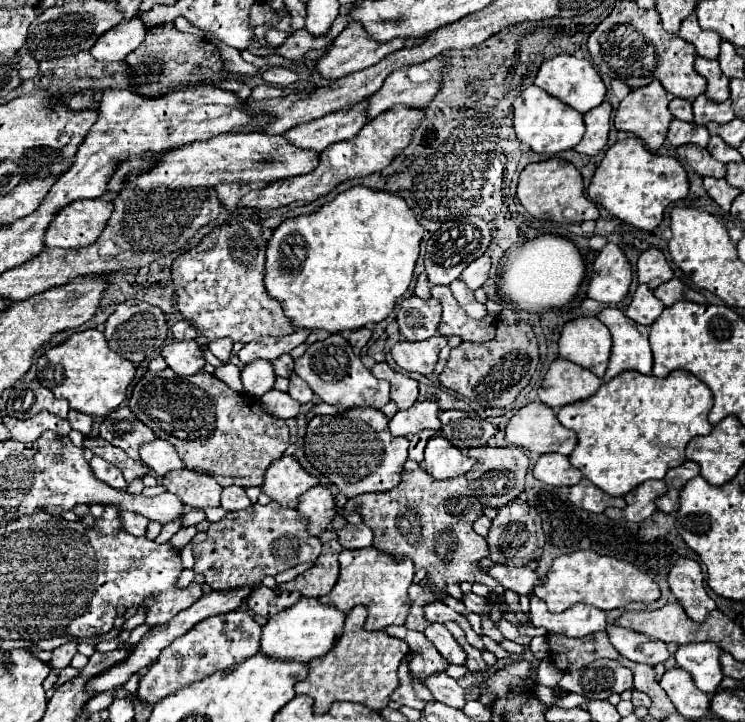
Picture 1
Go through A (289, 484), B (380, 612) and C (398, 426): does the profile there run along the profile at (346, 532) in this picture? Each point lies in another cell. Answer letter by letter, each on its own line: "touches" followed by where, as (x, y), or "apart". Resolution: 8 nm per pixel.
A: apart
B: touches (357, 548)
C: apart

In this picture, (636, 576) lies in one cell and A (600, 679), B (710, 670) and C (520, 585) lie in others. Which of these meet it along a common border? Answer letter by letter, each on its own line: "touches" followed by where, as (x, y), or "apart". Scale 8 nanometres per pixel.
A: apart
B: apart
C: touches (538, 585)

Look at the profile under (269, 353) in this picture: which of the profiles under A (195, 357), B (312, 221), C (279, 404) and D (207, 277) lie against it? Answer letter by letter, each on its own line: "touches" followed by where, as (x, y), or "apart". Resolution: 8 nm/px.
A: apart
B: touches (303, 329)
C: apart
D: touches (271, 336)

